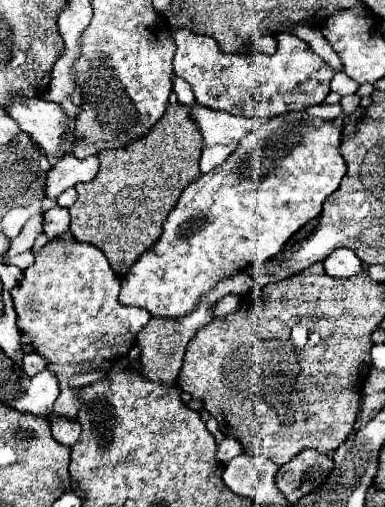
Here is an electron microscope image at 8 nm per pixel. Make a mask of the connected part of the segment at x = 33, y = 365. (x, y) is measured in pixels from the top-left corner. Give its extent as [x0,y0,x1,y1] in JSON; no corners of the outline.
[23,353,45,377]

